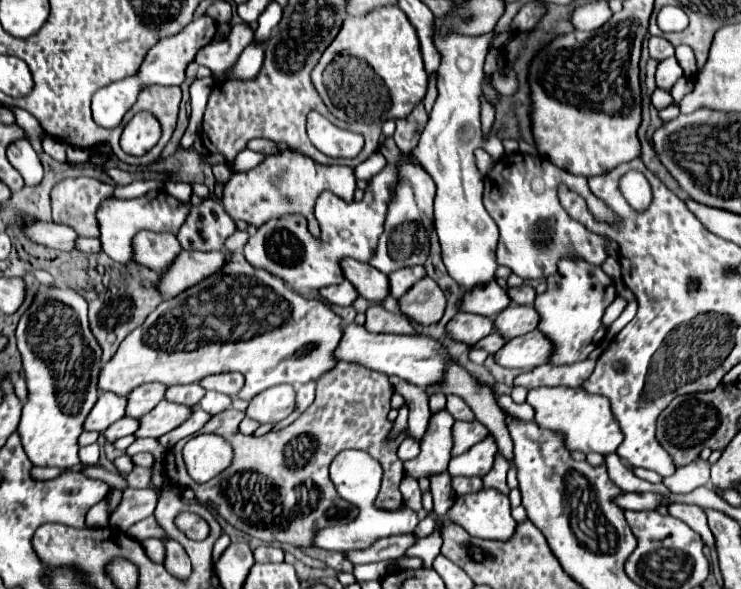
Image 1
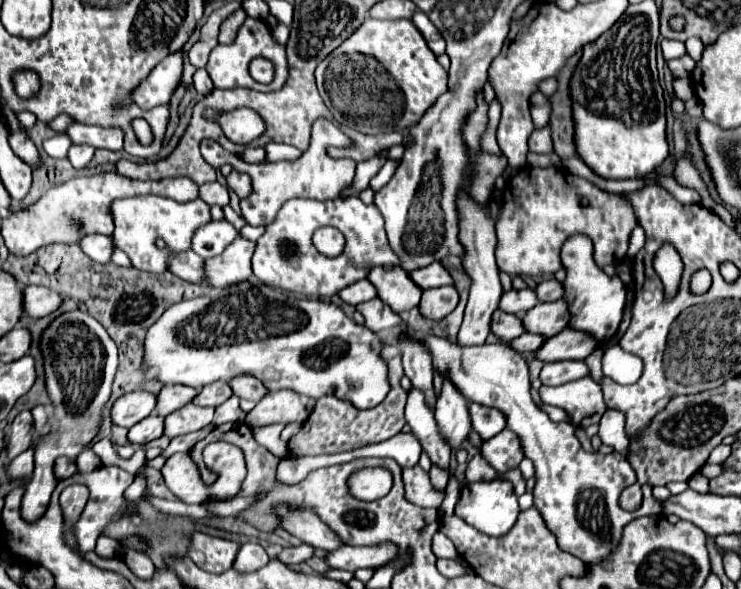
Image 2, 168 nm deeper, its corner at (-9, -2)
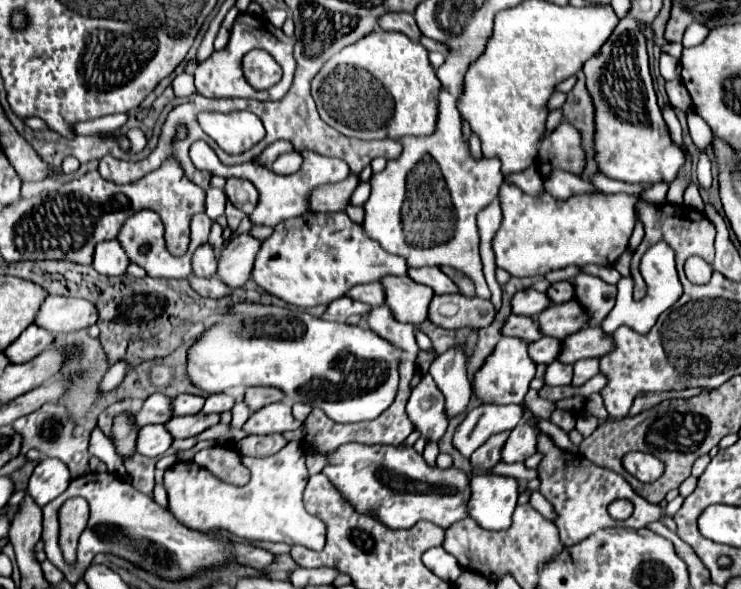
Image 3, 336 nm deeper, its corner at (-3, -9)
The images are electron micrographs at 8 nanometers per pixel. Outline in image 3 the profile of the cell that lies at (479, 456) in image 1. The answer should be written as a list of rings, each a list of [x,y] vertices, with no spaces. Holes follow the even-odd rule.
[[[521,422],[519,428],[511,430],[507,442],[503,444],[501,460],[507,464],[515,464],[523,462],[531,454],[535,454],[535,428]]]

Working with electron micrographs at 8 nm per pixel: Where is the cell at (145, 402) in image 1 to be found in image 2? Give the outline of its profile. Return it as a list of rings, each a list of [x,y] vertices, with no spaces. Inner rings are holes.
[[[167,385],[157,395],[157,407],[155,407],[155,411],[157,411],[157,415],[167,417],[169,413],[173,413],[173,411],[181,409],[183,405],[191,403],[197,393],[199,393],[197,389],[187,387],[187,385]]]

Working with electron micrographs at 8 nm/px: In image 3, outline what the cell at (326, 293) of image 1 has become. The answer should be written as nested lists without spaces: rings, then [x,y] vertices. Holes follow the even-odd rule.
[[[371,282],[371,284],[355,286],[355,288],[351,288],[345,296],[351,298],[351,300],[365,302],[365,304],[369,304],[369,306],[373,306],[373,308],[385,304],[385,300],[383,300],[383,286],[381,286],[379,282]]]

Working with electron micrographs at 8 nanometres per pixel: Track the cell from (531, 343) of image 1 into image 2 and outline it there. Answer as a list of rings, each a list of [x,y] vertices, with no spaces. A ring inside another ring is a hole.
[[[563,329],[555,337],[549,337],[543,347],[537,351],[537,357],[545,363],[561,361],[561,359],[585,359],[597,349],[597,341],[589,337],[589,333],[581,333],[577,329]]]

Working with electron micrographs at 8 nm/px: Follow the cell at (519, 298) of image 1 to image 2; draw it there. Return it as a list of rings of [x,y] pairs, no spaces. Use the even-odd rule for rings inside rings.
[[[549,279],[549,281],[539,283],[535,291],[537,291],[539,301],[557,301],[557,299],[563,299],[563,295],[565,295],[563,283],[559,283],[557,279]]]

